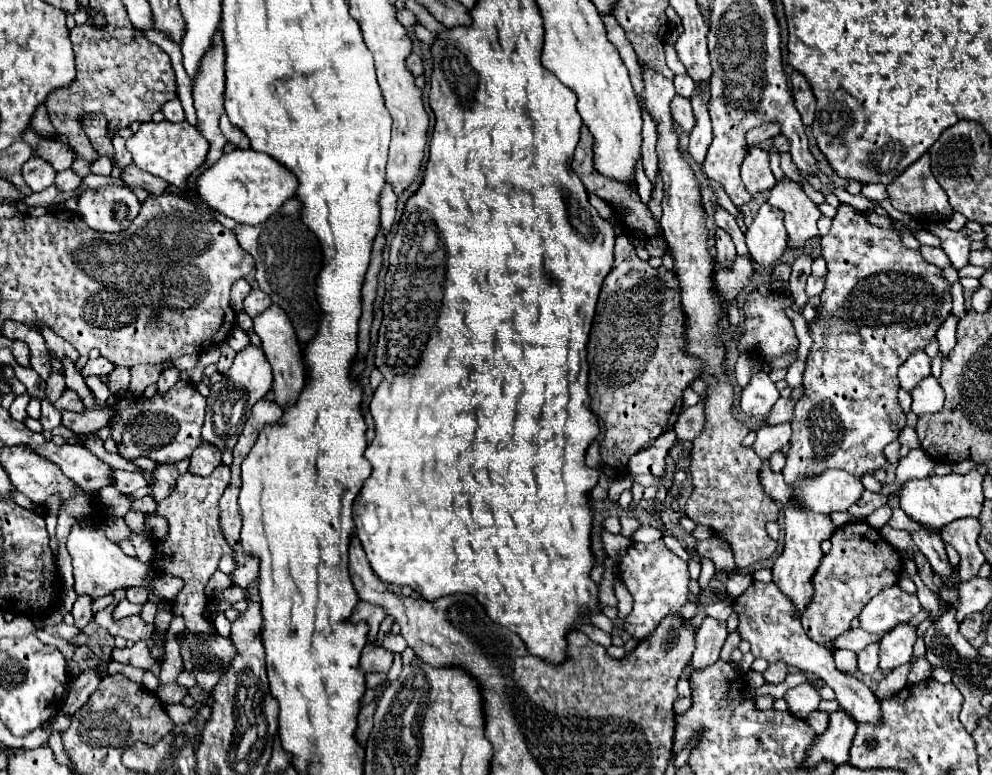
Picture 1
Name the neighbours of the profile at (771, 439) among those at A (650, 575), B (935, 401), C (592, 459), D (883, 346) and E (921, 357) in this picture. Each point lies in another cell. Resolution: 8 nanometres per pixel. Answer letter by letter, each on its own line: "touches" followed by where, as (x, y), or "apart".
A: apart
B: apart
C: apart
D: touches (790, 431)
E: apart

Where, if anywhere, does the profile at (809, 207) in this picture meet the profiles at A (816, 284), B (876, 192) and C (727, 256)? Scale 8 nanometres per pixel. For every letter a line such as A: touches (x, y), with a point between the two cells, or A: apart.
A: apart
B: apart
C: apart

